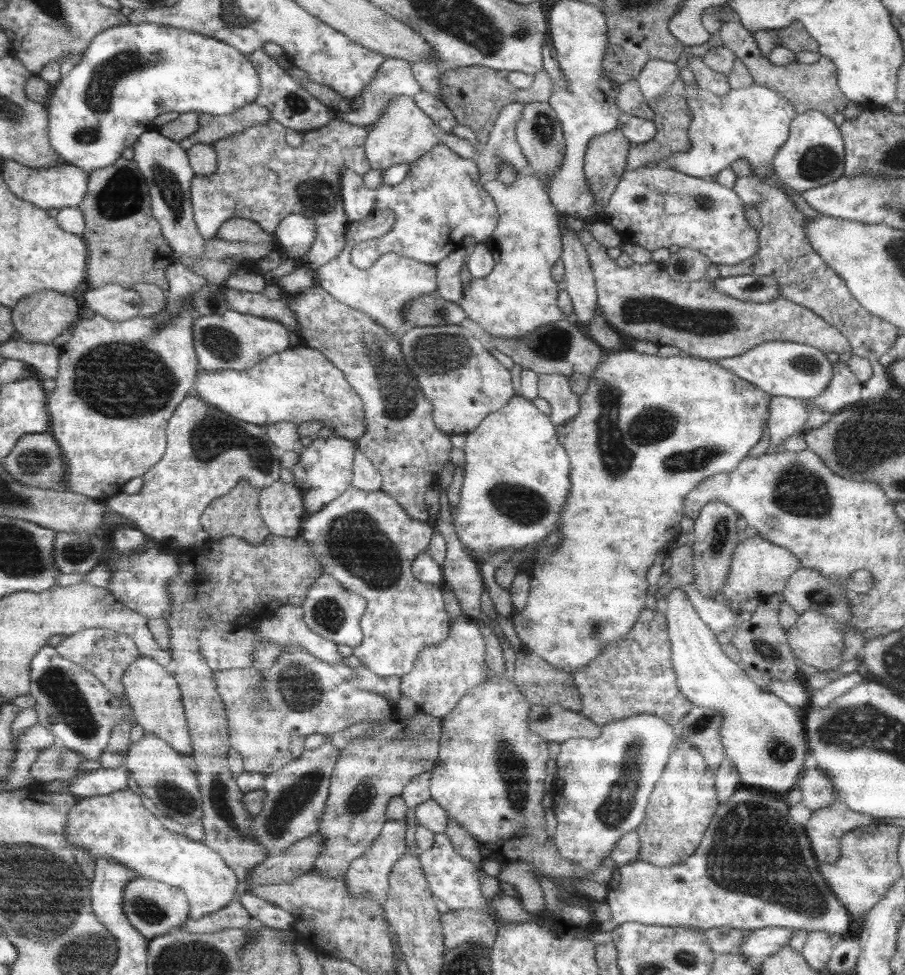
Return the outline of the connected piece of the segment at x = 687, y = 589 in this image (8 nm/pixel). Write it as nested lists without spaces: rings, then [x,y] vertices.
[[[693,584],[680,587],[687,594],[699,617],[716,636],[720,633],[727,634],[724,631],[736,624],[736,618],[740,618],[740,615],[734,613],[730,608],[715,600],[707,599]]]

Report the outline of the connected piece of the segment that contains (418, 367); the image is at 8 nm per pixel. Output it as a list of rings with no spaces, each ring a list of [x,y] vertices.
[[[460,325],[424,326],[408,330],[399,338],[401,351],[424,397],[430,401],[435,425],[448,435],[470,434],[490,413],[497,412],[515,396],[513,372],[504,367],[476,340],[470,330]]]

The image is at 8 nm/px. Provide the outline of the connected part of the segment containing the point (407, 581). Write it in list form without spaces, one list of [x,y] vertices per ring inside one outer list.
[[[353,486],[322,510],[303,517],[300,536],[312,549],[323,572],[367,602],[360,621],[363,639],[353,648],[353,655],[374,674],[403,677],[412,672],[423,648],[439,645],[448,636],[444,582],[420,582],[411,571],[416,555],[427,552],[432,531],[430,520],[408,516],[399,502],[385,492],[364,492]]]

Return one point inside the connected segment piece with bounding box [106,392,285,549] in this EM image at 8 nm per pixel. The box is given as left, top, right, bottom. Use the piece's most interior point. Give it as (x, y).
(208, 452)

